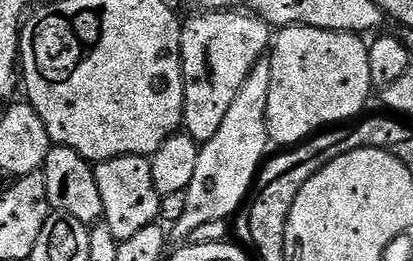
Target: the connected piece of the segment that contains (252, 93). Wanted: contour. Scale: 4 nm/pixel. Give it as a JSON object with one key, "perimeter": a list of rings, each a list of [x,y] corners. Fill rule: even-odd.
{"perimeter":[[[263,57],[247,73],[247,81],[243,81],[243,89],[239,89],[239,97],[231,109],[227,109],[227,117],[223,117],[223,125],[219,125],[215,137],[211,141],[200,144],[199,161],[195,161],[195,177],[191,177],[189,190],[185,192],[187,206],[183,209],[183,217],[172,224],[171,235],[177,241],[189,241],[195,229],[211,221],[229,221],[232,215],[250,198],[255,180],[266,162],[265,150],[271,147],[269,130],[267,129],[267,97],[271,93],[271,65],[268,58]]]}

